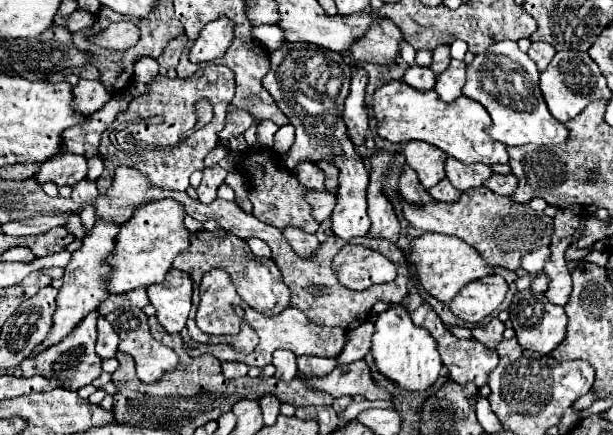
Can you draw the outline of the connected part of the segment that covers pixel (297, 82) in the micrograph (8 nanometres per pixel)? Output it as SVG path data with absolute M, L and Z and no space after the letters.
M285 43L277 51L269 53L269 73L263 79L263 87L271 93L277 107L289 117L295 127L295 143L289 149L291 155L333 155L331 163L341 171L337 189L337 207L331 213L331 231L341 239L363 237L369 233L371 221L367 217L365 191L369 185L369 171L365 161L355 153L353 143L347 137L341 111L345 97L349 95L351 67L339 53L311 47L307 43Z

